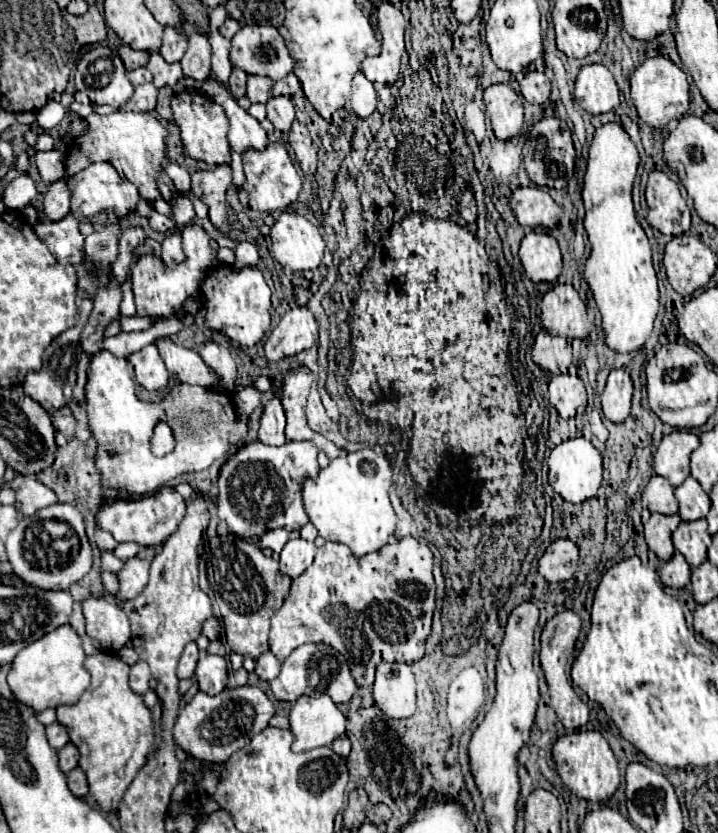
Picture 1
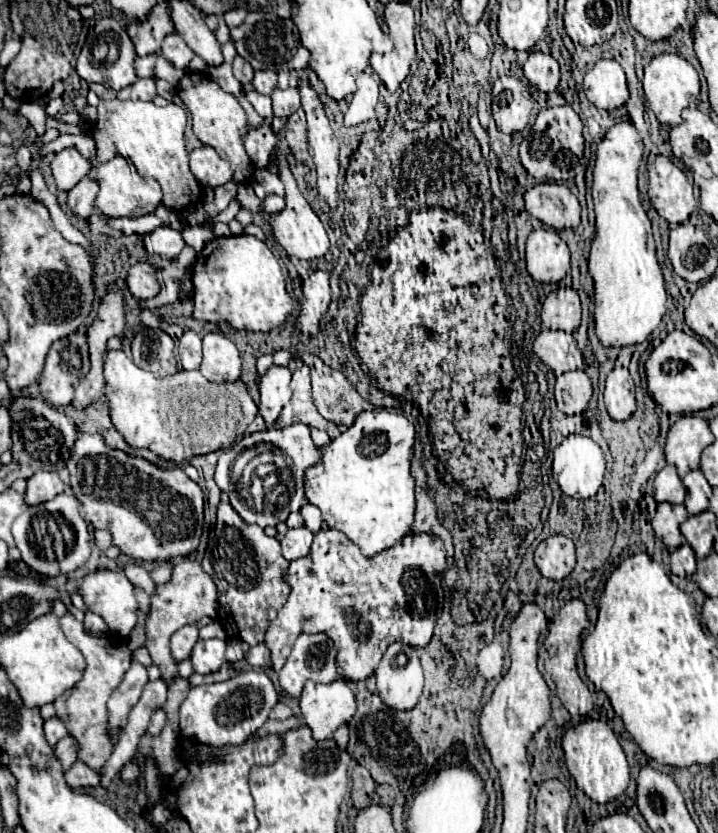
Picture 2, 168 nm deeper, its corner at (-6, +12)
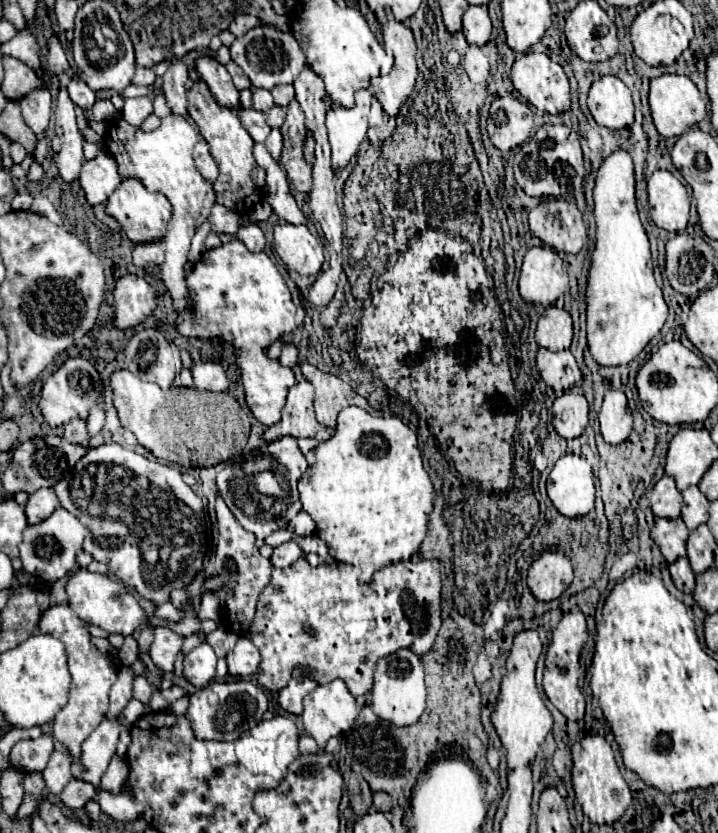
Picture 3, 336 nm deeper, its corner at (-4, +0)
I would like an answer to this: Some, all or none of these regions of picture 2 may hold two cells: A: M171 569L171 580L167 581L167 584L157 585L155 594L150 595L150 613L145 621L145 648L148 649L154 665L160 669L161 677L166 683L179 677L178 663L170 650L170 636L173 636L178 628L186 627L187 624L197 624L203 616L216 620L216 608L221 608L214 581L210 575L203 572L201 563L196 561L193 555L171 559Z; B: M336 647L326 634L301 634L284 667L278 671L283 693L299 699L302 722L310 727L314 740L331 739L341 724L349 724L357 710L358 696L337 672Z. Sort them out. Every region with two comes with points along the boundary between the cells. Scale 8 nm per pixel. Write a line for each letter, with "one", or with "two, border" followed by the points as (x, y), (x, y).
A: one
B: two, border (340, 679), (334, 679), (329, 682), (318, 682), (309, 679), (303, 685), (299, 698)

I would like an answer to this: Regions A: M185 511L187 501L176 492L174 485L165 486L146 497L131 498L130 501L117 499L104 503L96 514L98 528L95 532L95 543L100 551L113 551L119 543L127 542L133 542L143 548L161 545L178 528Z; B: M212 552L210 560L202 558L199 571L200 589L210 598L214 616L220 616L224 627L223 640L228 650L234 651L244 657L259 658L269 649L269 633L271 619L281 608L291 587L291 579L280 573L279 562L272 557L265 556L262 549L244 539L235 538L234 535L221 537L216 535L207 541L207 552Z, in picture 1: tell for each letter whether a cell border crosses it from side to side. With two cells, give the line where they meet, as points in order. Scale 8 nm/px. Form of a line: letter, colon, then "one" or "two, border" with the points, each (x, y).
A: two, border (98, 527), (106, 530), (118, 543)
B: one

